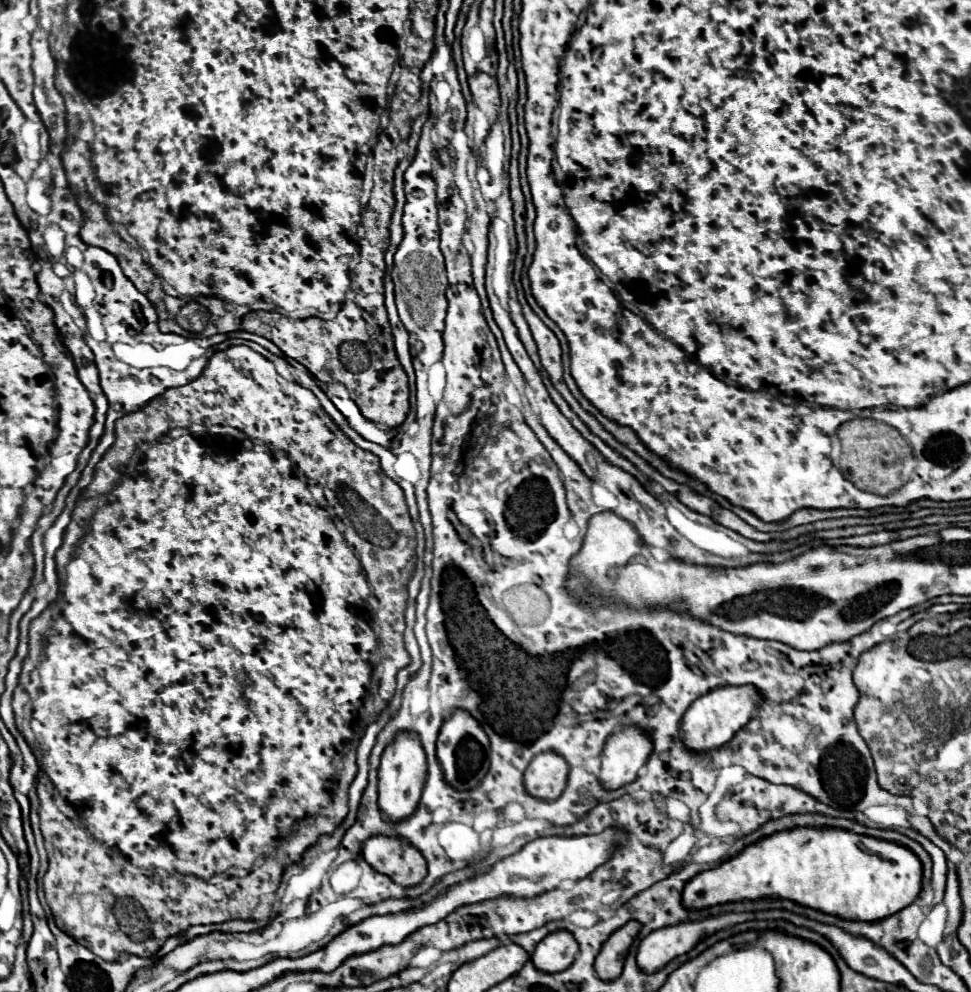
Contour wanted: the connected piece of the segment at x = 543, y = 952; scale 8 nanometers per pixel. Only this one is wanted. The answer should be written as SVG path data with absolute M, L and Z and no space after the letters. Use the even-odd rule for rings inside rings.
M556 930L536 946L532 962L544 972L562 972L574 962L578 950L578 942L568 930Z

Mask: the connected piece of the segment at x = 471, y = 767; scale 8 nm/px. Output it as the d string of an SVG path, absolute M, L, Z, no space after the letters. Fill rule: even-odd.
M456 708L454 714L442 724L440 736L438 736L438 760L444 768L444 776L448 784L456 786L456 790L472 790L482 782L482 778L488 772L488 752L490 752L490 740L484 732L482 724L464 708Z

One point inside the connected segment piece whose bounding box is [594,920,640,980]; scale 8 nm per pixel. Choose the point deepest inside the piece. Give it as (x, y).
(609, 962)

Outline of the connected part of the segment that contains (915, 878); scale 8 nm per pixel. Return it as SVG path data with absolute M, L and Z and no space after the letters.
M800 826L800 828L782 830L782 832L764 836L758 842L746 846L734 858L722 862L720 866L696 874L684 888L682 898L686 898L684 906L706 908L706 906L724 904L724 902L774 896L774 898L794 900L798 904L804 904L828 914L836 914L840 918L868 918L868 922L872 922L872 918L886 918L888 914L896 914L902 908L910 906L918 898L920 888L922 888L922 862L910 848L896 842L860 836L842 828Z

